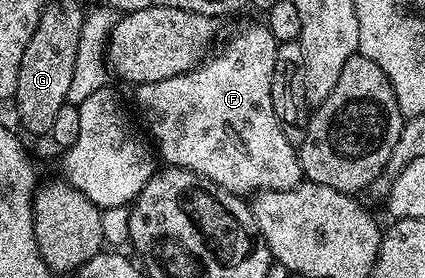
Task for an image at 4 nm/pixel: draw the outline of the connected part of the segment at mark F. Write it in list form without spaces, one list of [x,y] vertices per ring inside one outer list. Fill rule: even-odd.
[[[258,22],[258,24],[252,25],[251,28],[246,28],[243,32],[236,33],[215,56],[207,55],[204,62],[199,64],[198,67],[193,68],[191,72],[185,72],[172,78],[164,78],[160,82],[140,84],[133,89],[134,100],[138,103],[139,113],[137,112],[137,115],[139,117],[142,115],[143,118],[146,119],[146,124],[150,127],[150,132],[148,131],[149,139],[156,149],[157,155],[161,157],[161,159],[163,156],[163,158],[166,159],[165,163],[169,165],[169,167],[183,168],[189,172],[195,172],[204,178],[208,178],[212,182],[216,182],[221,188],[226,188],[230,192],[239,194],[288,190],[289,188],[294,188],[297,184],[303,183],[302,167],[298,161],[295,145],[293,143],[290,145],[289,138],[282,133],[282,131],[284,131],[283,125],[280,123],[276,113],[274,113],[274,107],[272,106],[272,74],[276,66],[276,50],[278,49],[278,45],[278,40],[272,38],[272,34],[266,28],[265,23]]]

